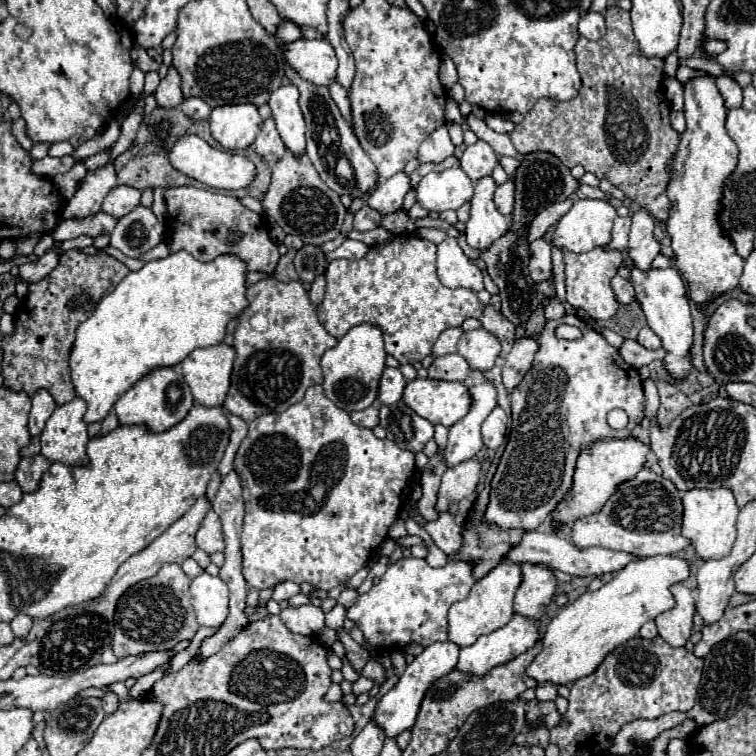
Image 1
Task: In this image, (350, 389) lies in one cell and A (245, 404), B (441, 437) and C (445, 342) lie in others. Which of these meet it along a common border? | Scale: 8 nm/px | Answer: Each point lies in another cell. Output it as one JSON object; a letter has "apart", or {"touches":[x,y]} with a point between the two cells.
{"A":{"touches":[320,360]},"B":"apart","C":"apart"}

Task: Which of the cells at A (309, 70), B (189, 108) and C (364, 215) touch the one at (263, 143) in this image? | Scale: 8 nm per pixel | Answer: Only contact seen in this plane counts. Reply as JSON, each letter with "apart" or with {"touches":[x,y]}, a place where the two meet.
{"A":"apart","B":"apart","C":"apart"}

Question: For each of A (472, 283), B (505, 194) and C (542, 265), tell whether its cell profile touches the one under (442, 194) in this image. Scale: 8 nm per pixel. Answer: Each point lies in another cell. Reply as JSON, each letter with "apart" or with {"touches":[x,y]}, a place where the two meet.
{"A":"apart","B":"apart","C":"apart"}

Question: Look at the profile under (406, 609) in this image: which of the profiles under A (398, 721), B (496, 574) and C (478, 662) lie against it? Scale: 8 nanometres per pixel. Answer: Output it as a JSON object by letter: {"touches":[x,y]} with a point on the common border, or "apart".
{"A":{"touches":[436,641]},"B":{"touches":[451,605]},"C":"apart"}

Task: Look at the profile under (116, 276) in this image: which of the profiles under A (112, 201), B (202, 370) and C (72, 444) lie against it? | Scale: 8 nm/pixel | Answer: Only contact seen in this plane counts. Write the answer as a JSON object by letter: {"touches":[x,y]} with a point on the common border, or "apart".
{"A":"apart","B":"apart","C":{"touches":[66,403]}}

